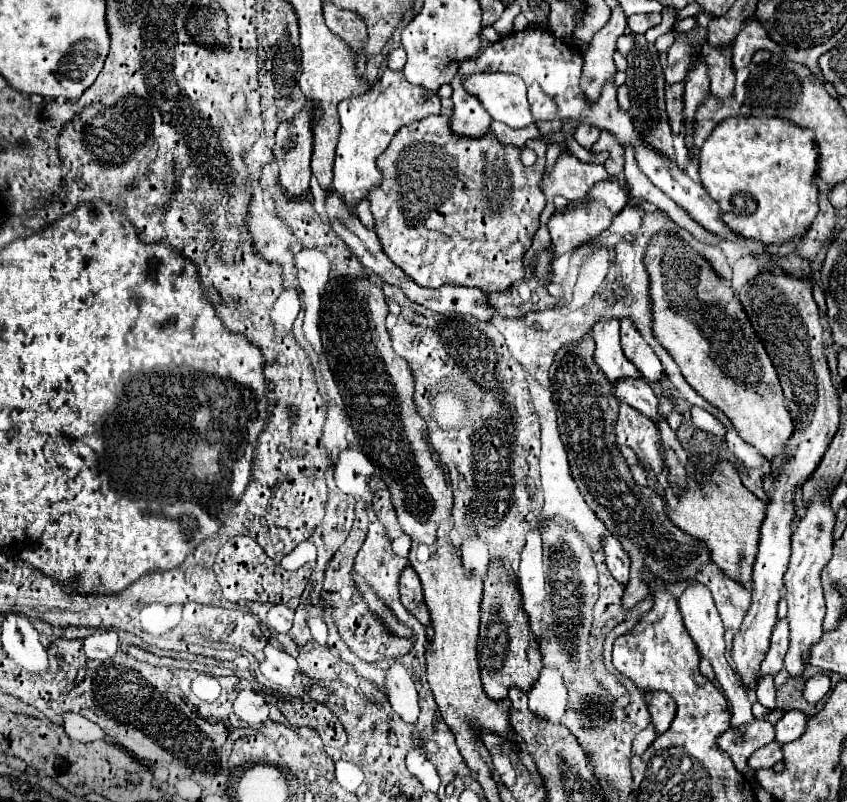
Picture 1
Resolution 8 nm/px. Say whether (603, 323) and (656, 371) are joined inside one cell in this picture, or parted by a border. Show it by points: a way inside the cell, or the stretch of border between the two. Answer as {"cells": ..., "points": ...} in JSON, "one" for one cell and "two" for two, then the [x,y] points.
{"cells":"two","points":[[619,319],[621,324],[620,338],[623,353],[626,355],[626,358],[628,358],[628,360],[641,372],[641,377]]}

